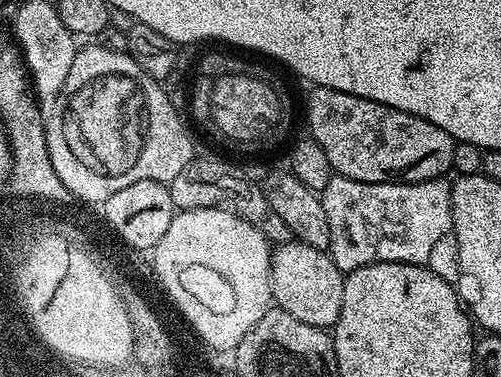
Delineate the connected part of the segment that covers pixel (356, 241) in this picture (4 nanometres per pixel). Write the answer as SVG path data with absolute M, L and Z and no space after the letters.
M331 176L328 187L320 194L328 219L330 258L343 271L372 263L426 265L435 242L454 227L450 186L446 179L364 183Z

